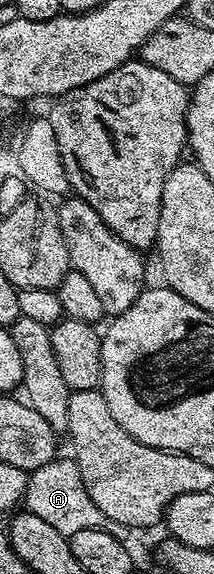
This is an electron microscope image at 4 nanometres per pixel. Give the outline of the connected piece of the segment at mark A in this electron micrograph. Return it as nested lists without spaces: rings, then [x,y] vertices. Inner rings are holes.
[[[55,457],[54,461],[44,464],[44,468],[36,468],[29,475],[29,482],[24,499],[24,506],[29,513],[40,516],[56,532],[67,536],[85,530],[108,532],[108,536],[122,538],[124,528],[116,520],[104,516],[96,504],[92,504],[92,496],[88,496],[88,488],[84,488],[84,480],[80,476],[80,468],[73,457]]]

